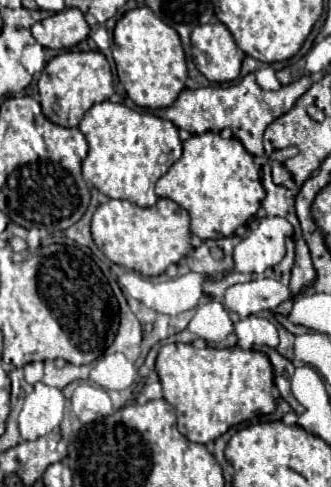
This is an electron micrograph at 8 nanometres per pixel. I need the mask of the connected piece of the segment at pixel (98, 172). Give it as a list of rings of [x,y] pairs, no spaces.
[[[106,100],[94,104],[78,128],[90,146],[82,162],[82,174],[88,184],[110,198],[128,200],[138,206],[154,206],[158,202],[154,184],[182,156],[182,140],[170,120],[140,114],[124,104]]]

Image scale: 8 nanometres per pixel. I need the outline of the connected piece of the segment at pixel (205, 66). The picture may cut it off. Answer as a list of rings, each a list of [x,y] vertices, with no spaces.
[[[200,24],[190,38],[194,64],[210,82],[234,82],[240,76],[244,54],[224,24]]]

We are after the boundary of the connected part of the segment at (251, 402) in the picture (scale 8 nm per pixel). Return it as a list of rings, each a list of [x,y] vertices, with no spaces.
[[[176,342],[162,346],[156,358],[156,372],[162,382],[164,398],[176,408],[178,430],[190,440],[206,444],[220,438],[232,426],[276,410],[272,396],[274,370],[266,354],[234,348],[194,348]]]

